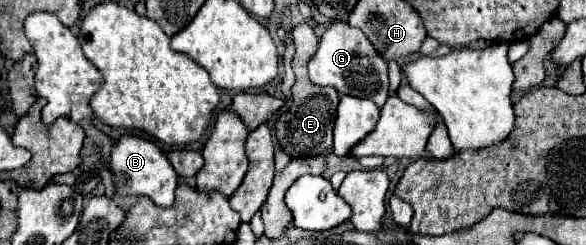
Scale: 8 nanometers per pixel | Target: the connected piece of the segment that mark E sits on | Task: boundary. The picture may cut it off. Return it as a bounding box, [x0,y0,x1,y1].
[274,24,340,158]

